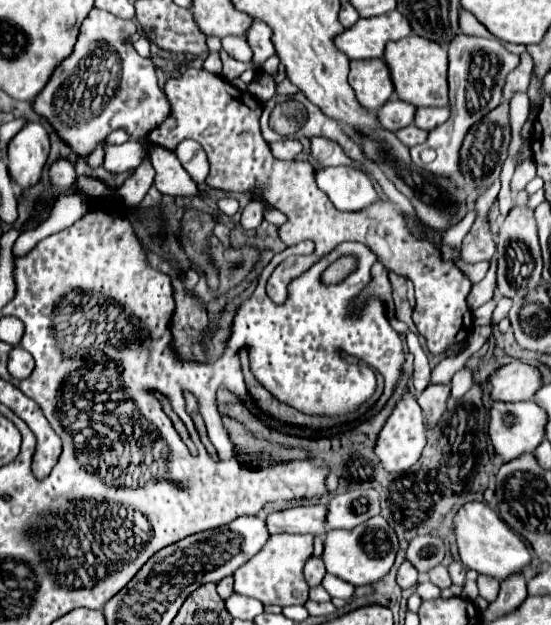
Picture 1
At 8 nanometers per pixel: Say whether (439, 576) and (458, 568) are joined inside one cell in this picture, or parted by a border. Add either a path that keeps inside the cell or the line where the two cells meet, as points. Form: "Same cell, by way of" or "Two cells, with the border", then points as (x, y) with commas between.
Two cells, with the border (448, 568), (453, 584)

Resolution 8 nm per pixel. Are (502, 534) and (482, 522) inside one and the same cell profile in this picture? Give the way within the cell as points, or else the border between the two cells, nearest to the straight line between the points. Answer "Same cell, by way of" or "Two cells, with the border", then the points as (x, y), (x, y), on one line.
Same cell, by way of (492, 531)

